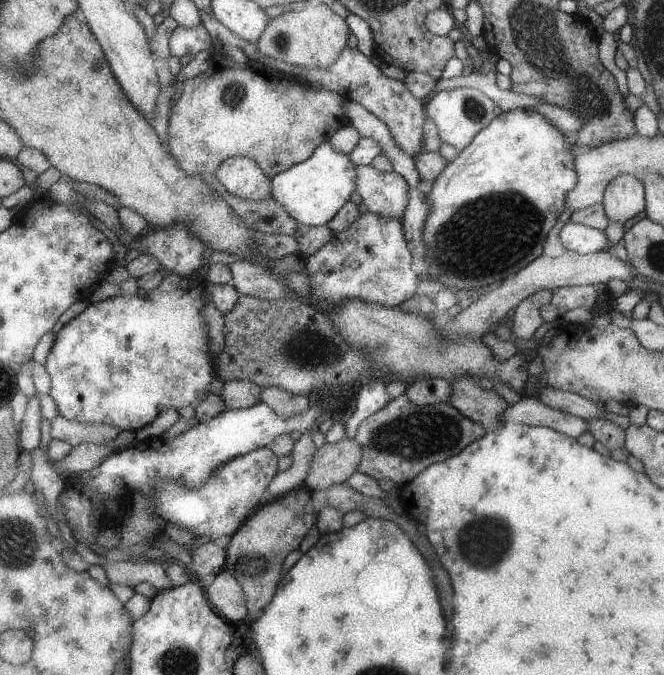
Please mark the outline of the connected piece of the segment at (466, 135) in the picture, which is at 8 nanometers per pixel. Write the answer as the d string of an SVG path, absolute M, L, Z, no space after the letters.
M460 87L432 94L425 101L425 116L432 118L443 142L461 151L466 149L475 140L475 137L495 120L494 108L496 108L494 102L482 91L470 87Z

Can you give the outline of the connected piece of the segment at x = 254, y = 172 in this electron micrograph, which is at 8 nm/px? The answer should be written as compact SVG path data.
M226 158L215 174L220 184L236 198L258 202L272 197L271 178L251 158Z

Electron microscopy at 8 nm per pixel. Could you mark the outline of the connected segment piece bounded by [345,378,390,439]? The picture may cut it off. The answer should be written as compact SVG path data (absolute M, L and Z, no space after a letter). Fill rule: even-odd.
M377 378L362 387L357 396L356 411L350 416L345 425L346 439L353 439L362 421L390 402L386 386L387 381L385 379Z

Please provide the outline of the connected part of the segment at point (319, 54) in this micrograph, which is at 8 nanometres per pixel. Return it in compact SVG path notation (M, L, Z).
M318 4L271 18L257 41L257 48L262 56L286 62L290 66L328 68L343 56L350 34L352 32L345 18L334 13L328 5Z

